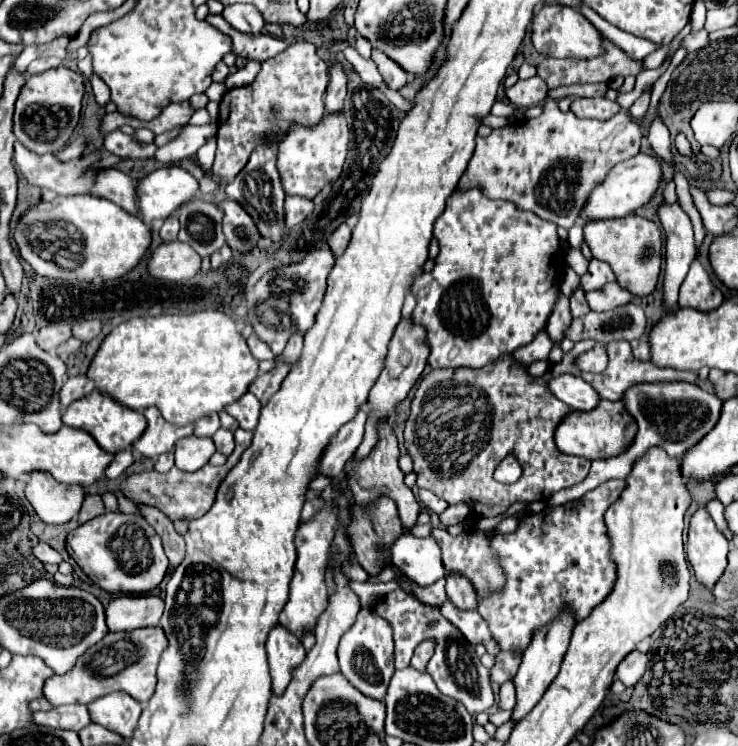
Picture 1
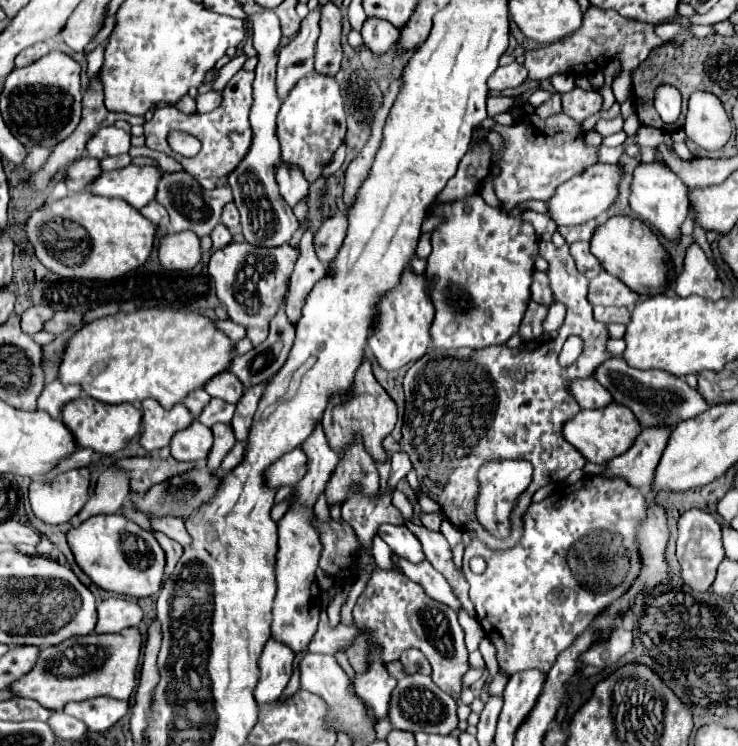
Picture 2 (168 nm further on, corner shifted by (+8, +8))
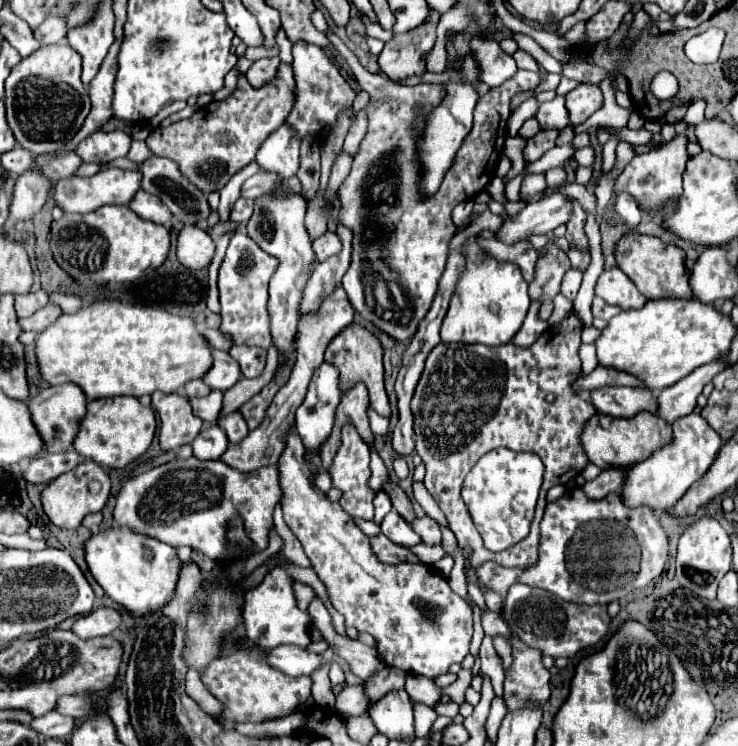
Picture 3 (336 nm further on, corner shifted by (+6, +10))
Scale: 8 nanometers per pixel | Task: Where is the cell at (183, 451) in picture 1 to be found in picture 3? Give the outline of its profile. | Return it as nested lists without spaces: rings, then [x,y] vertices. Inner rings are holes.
[[[216,424],[204,428],[192,442],[194,456],[200,460],[218,460],[226,448],[228,448],[228,438]]]

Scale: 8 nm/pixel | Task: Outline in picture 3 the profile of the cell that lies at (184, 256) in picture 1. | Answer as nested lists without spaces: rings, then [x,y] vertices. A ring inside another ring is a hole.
[[[186,226],[178,232],[176,258],[190,270],[202,270],[208,266],[214,256],[214,248],[216,246],[204,228]]]

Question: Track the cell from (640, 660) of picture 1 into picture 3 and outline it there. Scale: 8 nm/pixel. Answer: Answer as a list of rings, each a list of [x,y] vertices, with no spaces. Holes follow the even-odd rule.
[[[514,584],[510,588],[508,598],[504,602],[504,618],[522,642],[554,658],[574,658],[578,652],[596,646],[608,636],[612,622],[606,612],[606,606],[568,604],[546,590],[532,588],[526,584]]]

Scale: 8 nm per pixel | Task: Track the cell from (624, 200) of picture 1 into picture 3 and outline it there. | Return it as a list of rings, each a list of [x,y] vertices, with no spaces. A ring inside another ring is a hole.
[[[560,190],[544,196],[538,202],[528,204],[514,220],[504,222],[498,230],[498,240],[504,244],[516,244],[530,234],[550,234],[558,226],[566,226],[574,214],[572,198]]]

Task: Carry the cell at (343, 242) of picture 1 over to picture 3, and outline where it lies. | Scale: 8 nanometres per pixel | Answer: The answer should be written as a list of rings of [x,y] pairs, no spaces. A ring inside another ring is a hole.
[[[326,232],[326,234],[322,234],[320,238],[316,238],[312,242],[312,250],[316,252],[318,260],[322,262],[322,260],[338,254],[342,250],[342,242],[340,242],[340,238],[338,238],[336,232]]]

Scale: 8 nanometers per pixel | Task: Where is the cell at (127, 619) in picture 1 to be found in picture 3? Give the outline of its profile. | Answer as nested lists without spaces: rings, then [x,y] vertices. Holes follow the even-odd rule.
[[[100,606],[98,610],[92,610],[88,616],[82,616],[76,620],[72,630],[80,638],[96,638],[96,636],[108,636],[112,634],[122,622],[122,612],[114,608]]]

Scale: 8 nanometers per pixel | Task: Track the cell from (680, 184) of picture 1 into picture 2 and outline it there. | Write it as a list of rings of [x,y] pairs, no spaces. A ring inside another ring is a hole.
[[[692,244],[688,248],[684,270],[674,280],[674,292],[682,298],[688,298],[692,294],[704,296],[708,300],[722,298],[722,282],[718,278],[718,272],[698,244]]]

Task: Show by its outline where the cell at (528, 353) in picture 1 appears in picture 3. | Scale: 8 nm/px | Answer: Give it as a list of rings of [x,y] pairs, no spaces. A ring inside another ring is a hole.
[[[546,244],[536,264],[536,278],[530,282],[532,302],[550,302],[560,292],[560,282],[570,268],[568,256],[554,244]]]

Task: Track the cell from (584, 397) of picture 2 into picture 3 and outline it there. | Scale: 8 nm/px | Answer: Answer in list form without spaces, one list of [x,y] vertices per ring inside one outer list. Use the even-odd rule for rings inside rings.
[[[628,386],[596,388],[594,392],[590,392],[590,398],[598,412],[610,416],[630,418],[642,410],[656,412],[656,396],[649,389],[628,388]]]

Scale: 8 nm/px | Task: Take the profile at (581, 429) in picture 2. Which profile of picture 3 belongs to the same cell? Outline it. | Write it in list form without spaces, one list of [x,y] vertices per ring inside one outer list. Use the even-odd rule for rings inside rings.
[[[638,412],[634,418],[614,418],[608,414],[594,414],[582,430],[582,448],[598,468],[630,468],[646,460],[656,448],[664,446],[672,436],[670,424],[652,412]]]

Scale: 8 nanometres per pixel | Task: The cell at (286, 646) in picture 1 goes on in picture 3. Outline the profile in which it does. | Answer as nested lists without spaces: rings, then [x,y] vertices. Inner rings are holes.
[[[246,648],[246,652],[230,652],[218,660],[214,660],[204,676],[202,676],[206,688],[224,702],[224,722],[222,726],[226,730],[232,730],[232,722],[262,722],[266,718],[280,718],[286,714],[292,714],[296,706],[306,702],[310,696],[312,680],[308,676],[292,678],[284,672],[278,672],[276,668],[270,668],[266,660],[262,660],[262,648]]]

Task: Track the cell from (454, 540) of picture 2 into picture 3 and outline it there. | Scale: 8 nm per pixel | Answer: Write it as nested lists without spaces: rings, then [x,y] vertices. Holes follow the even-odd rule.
[[[420,543],[412,547],[411,550],[427,565],[434,565],[443,557],[450,556],[450,554],[444,550],[442,543],[433,546]]]

